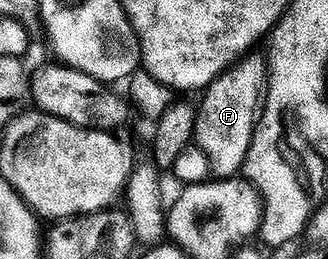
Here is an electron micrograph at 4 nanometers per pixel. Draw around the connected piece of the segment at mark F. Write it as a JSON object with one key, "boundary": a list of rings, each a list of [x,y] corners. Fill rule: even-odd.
{"boundary":[[[243,59],[231,66],[226,73],[223,73],[211,85],[207,86],[202,94],[203,102],[197,105],[195,115],[195,136],[194,144],[205,155],[208,167],[212,174],[219,179],[231,179],[242,170],[247,162],[251,140],[255,134],[257,118],[261,112],[261,90],[264,88],[267,80],[266,62],[251,61],[252,59]]]}

